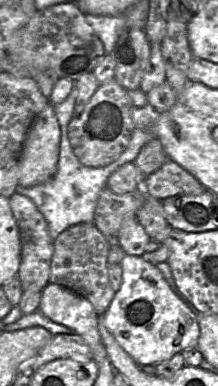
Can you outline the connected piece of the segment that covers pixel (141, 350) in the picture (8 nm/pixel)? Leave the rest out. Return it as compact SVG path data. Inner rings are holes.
M124 255L121 266L123 283L116 292L110 306L103 314L105 327L111 332L119 345L139 366L157 365L171 359L186 349L198 348L200 336L199 318L180 299L170 287L162 272L142 257Z

